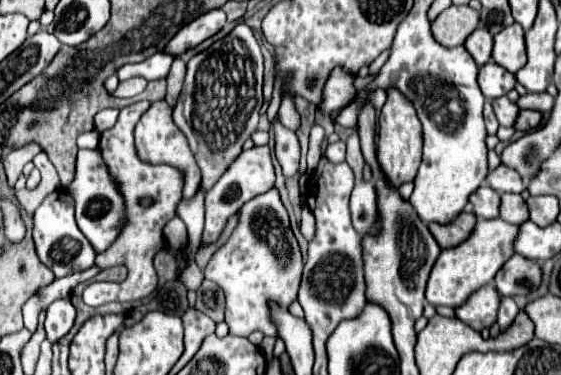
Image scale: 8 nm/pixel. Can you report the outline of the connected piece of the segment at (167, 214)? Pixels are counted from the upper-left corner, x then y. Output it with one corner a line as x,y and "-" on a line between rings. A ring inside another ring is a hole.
134,103
120,111
118,123
112,129
106,129
100,135
100,151
104,161
110,165
110,173
116,175
120,189
126,199
128,209
128,221
124,227
124,233
112,243
104,253
96,255
96,267
108,269
116,265
128,267
128,277
122,283
106,283
108,287
88,287
84,291
84,301
92,307
98,307
102,303
110,301
136,301
148,297
158,283
152,259
154,255
164,247
164,225
176,217
176,207
182,199
182,173
170,165
148,165
142,163
134,149
134,125
142,117
142,113
148,109
150,103
-
142,199
152,199
150,205
142,205

